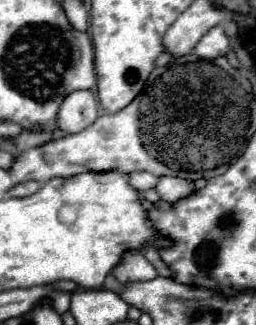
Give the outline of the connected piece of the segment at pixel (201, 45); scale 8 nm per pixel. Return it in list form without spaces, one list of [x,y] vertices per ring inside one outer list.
[[[213,27],[195,47],[195,53],[201,59],[215,59],[221,55],[227,55],[231,51],[231,43],[229,37],[225,35],[223,27]]]

